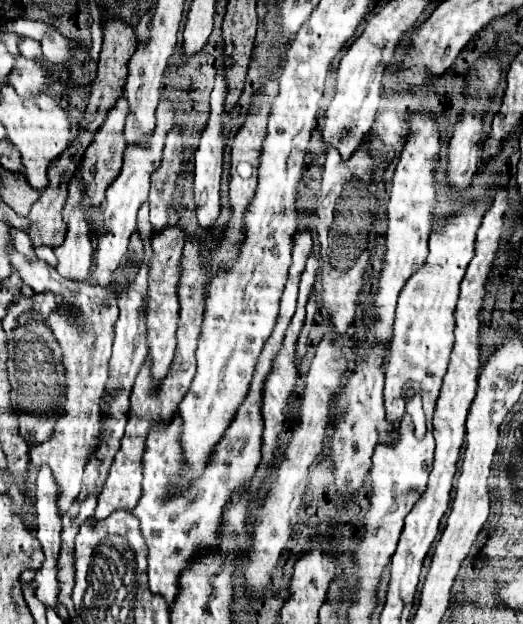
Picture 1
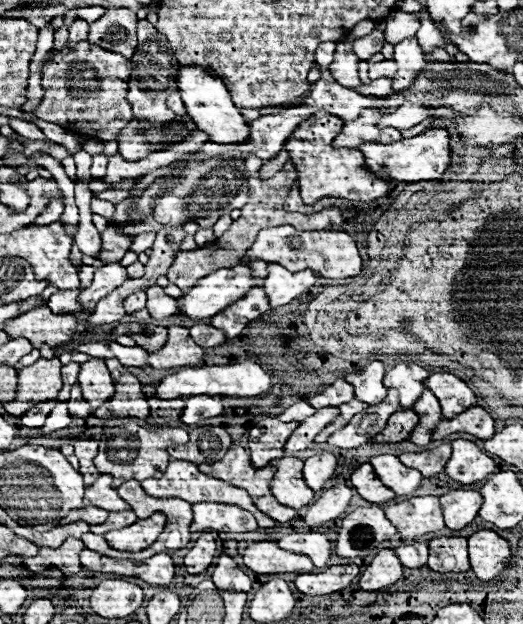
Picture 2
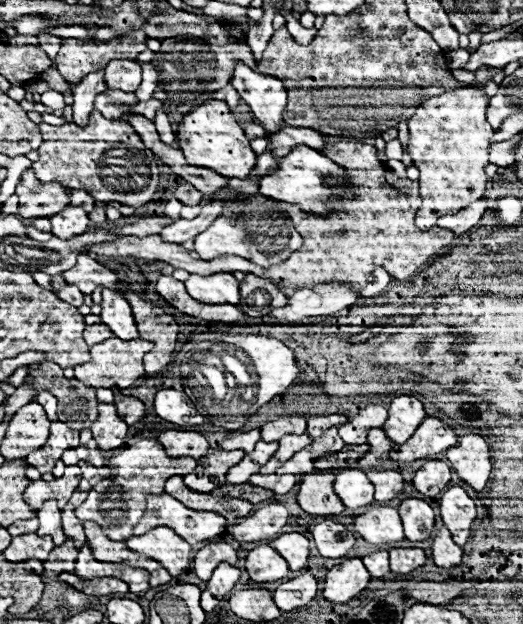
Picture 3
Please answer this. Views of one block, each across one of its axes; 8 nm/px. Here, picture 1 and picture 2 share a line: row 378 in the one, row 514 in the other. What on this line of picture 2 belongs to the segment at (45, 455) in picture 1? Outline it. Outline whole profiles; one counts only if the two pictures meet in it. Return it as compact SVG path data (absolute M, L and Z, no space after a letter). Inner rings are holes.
M80 508L80 510L74 510L74 512L68 512L60 522L64 524L70 524L70 522L76 522L76 520L84 520L88 524L102 524L102 520L106 520L108 512L102 510L102 508Z

